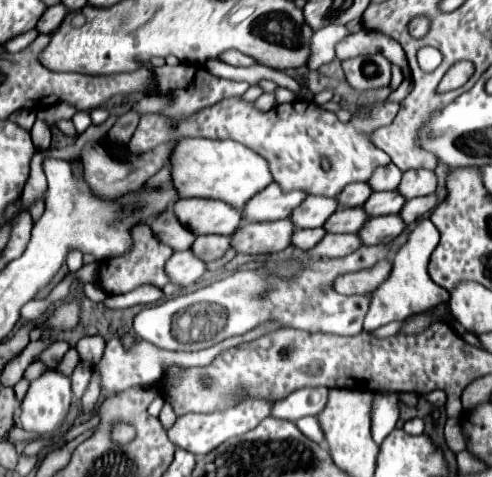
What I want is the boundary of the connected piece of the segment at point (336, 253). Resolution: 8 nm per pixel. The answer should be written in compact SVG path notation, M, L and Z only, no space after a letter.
M328 233L326 239L322 239L322 243L318 243L318 247L314 247L314 251L308 251L308 253L336 259L336 257L344 257L344 255L354 253L362 245L364 243L358 235L332 235L332 233Z

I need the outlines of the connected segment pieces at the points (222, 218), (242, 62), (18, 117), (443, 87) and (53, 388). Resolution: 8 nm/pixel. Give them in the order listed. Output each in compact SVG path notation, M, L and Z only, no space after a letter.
M180 199L174 211L196 235L234 235L244 221L244 213L240 209L216 199Z
M226 51L224 55L218 57L220 61L228 63L228 65L236 65L236 67L250 67L250 65L256 65L256 59L252 59L250 55L244 55L240 51Z
M22 109L22 111L16 111L10 119L16 121L20 127L30 129L34 125L34 121L36 121L36 113L34 111L28 111L28 109Z
M466 61L456 63L456 65L444 75L444 79L440 81L438 91L450 91L450 89L456 89L456 87L462 87L462 85L468 81L470 75L472 75L472 63L466 63Z
M56 369L34 379L22 401L20 427L36 435L52 435L62 427L72 403L70 379Z

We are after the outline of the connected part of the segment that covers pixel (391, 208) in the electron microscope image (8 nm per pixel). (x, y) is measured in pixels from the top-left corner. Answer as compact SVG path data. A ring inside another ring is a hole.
M388 191L388 193L374 193L370 195L370 203L366 203L366 211L370 215L392 215L398 213L404 207L406 199L398 191Z

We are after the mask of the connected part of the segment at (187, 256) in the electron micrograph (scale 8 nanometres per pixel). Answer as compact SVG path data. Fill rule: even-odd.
M190 249L178 251L168 259L166 273L170 275L172 283L190 287L192 283L196 283L206 273L206 263L200 257L196 257Z

